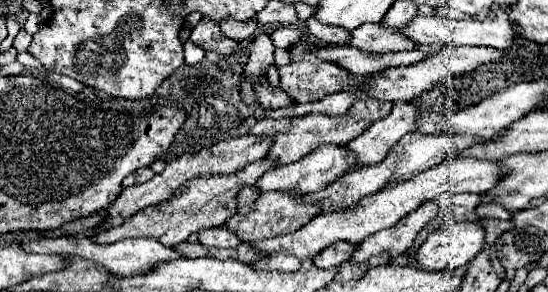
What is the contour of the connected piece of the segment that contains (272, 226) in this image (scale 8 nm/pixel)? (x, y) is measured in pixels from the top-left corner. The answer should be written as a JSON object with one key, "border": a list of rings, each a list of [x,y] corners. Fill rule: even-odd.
{"border":[[[267,191],[261,193],[255,203],[251,205],[251,211],[241,215],[239,211],[233,213],[223,225],[225,229],[233,229],[233,233],[237,233],[237,237],[241,241],[251,241],[251,239],[269,239],[269,237],[277,237],[277,235],[285,235],[285,233],[293,233],[295,229],[299,229],[301,225],[309,223],[313,215],[319,213],[317,205],[307,205],[301,203],[299,197],[291,197],[289,193],[281,193],[281,191]]]}

